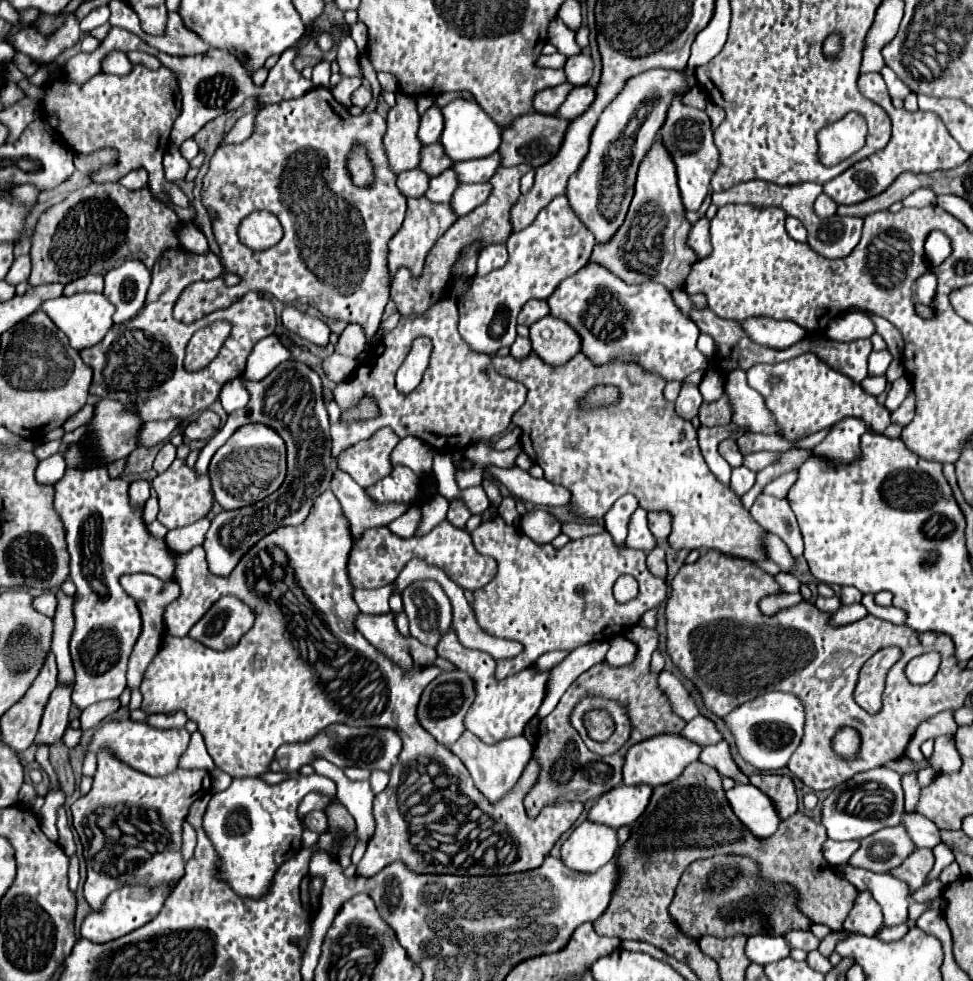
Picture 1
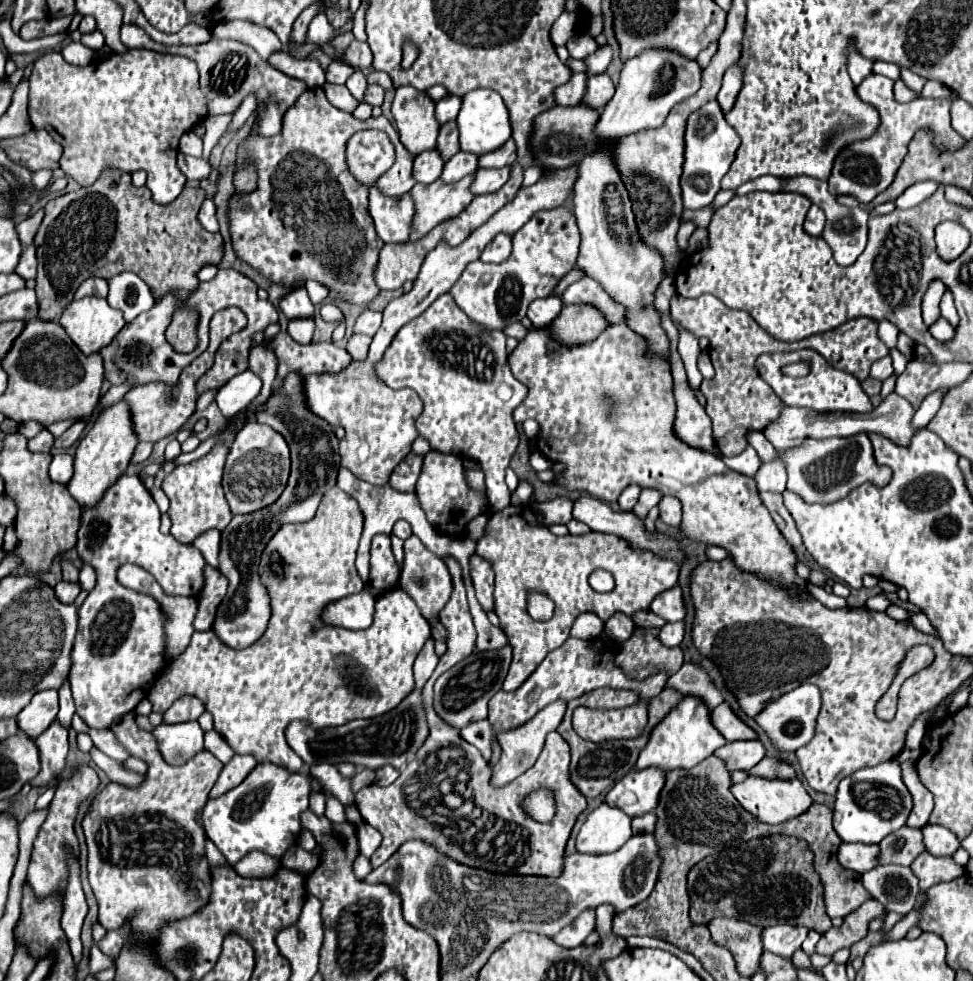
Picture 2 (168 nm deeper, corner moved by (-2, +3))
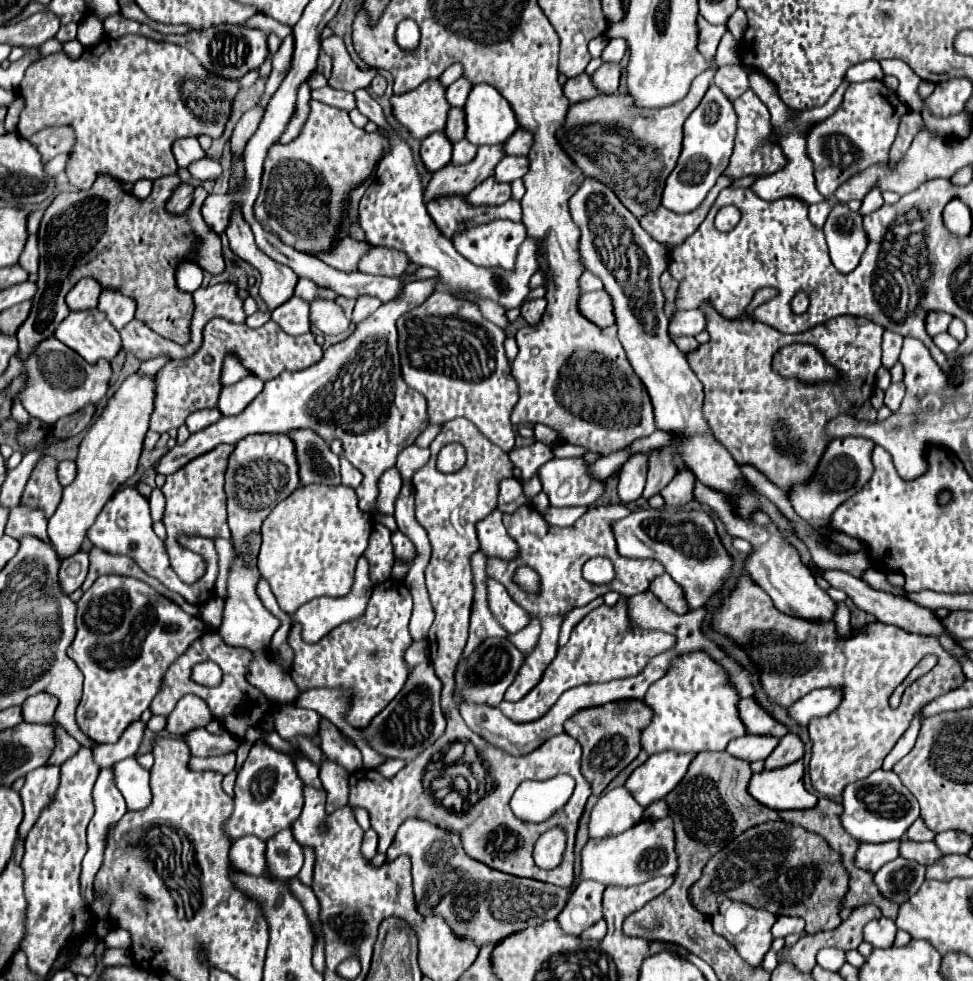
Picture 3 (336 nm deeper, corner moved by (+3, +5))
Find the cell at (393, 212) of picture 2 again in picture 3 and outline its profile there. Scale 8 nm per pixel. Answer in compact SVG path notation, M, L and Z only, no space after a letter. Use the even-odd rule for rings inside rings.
M365 89L355 91L355 99L357 99L357 109L363 115L367 115L369 121L373 121L381 131L385 131L385 137L389 141L389 151L379 161L377 177L359 203L359 219L361 219L361 227L365 229L367 243L399 249L399 251L407 253L413 263L437 269L439 277L445 281L445 285L449 285L451 289L465 291L469 301L473 301L477 297L487 297L487 299L497 301L505 309L519 307L529 293L529 287L527 287L529 277L539 269L535 243L527 237L525 243L521 245L519 257L517 257L517 271L483 269L483 267L477 267L477 265L469 263L467 259L463 259L455 251L451 241L437 229L435 221L429 217L429 213L425 209L423 185L421 185L421 177L417 173L415 161L413 161L411 147L397 135L397 131L387 121L381 105Z

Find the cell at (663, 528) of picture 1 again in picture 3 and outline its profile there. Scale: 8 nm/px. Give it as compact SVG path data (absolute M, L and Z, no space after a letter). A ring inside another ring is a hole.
M681 469L673 477L673 481L661 491L661 495L667 505L681 507L683 503L689 503L693 499L693 485L695 485L695 475L689 469Z

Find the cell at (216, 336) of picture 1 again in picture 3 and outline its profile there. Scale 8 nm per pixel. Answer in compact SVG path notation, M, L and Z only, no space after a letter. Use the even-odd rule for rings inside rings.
M211 319L203 329L203 343L193 357L169 361L157 373L155 389L155 411L151 415L151 427L157 433L165 433L173 427L185 425L185 419L199 409L217 407L221 391L221 369L225 355L233 353L241 365L257 375L261 381L275 379L283 371L301 371L317 363L323 356L323 349L315 343L315 335L309 333L293 337L287 335L277 323L267 321L259 329L249 329L245 323L231 323L225 319Z

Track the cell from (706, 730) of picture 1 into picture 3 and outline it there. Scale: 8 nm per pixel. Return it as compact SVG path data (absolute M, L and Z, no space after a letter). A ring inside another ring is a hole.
M755 697L739 701L739 715L741 715L741 721L747 727L747 733L775 735L775 737L783 737L783 735L789 733L789 729L783 723L779 723L769 711L765 711L755 701Z

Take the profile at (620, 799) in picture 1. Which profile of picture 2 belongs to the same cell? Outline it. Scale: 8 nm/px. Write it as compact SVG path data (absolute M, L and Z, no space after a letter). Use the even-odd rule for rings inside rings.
M654 767L626 773L604 797L608 807L618 807L630 817L650 813L658 805L658 793L666 773Z

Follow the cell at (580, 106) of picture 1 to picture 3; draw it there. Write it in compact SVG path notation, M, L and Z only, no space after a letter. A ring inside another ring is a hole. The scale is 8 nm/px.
M603 63L593 73L593 83L599 89L599 93L611 95L611 93L617 93L619 77L621 77L621 65L619 63Z

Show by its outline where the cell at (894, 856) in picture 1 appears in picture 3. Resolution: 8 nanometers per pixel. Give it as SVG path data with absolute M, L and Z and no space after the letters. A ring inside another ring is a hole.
M909 839L901 841L901 857L917 861L921 865L931 865L933 861L939 861L943 853L937 849L935 843L915 843Z

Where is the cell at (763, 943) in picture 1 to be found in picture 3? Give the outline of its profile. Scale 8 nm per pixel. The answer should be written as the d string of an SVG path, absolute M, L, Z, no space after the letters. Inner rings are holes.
M779 917L773 925L773 937L785 937L789 933L801 933L805 927L805 921L801 917Z

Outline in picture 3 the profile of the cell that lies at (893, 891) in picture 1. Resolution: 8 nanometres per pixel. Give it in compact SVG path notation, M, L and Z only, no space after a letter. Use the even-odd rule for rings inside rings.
M897 859L889 865L883 865L875 873L875 883L879 891L895 903L905 903L925 881L925 865L919 865L909 859Z

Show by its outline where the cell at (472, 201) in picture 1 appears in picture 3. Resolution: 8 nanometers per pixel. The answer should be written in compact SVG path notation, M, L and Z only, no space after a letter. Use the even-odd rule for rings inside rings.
M507 155L495 167L495 179L503 183L511 183L515 179L521 179L527 171L529 171L529 157Z

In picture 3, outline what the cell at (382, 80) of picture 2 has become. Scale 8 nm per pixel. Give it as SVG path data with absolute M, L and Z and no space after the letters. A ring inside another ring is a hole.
M337 35L327 37L327 39L323 39L321 47L327 55L331 55L334 64L331 79L329 79L331 87L355 93L357 89L365 89L371 83L371 79L377 75L375 69L361 71L358 68L351 57L347 55L347 49L345 49L345 43L341 37L337 37Z

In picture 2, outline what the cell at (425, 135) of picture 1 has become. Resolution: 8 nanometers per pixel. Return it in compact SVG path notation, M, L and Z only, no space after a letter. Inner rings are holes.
M446 95L444 99L440 99L440 101L436 103L436 119L438 119L440 125L456 119L456 115L458 115L458 111L460 111L460 101L462 101L462 99L456 97L456 95Z

